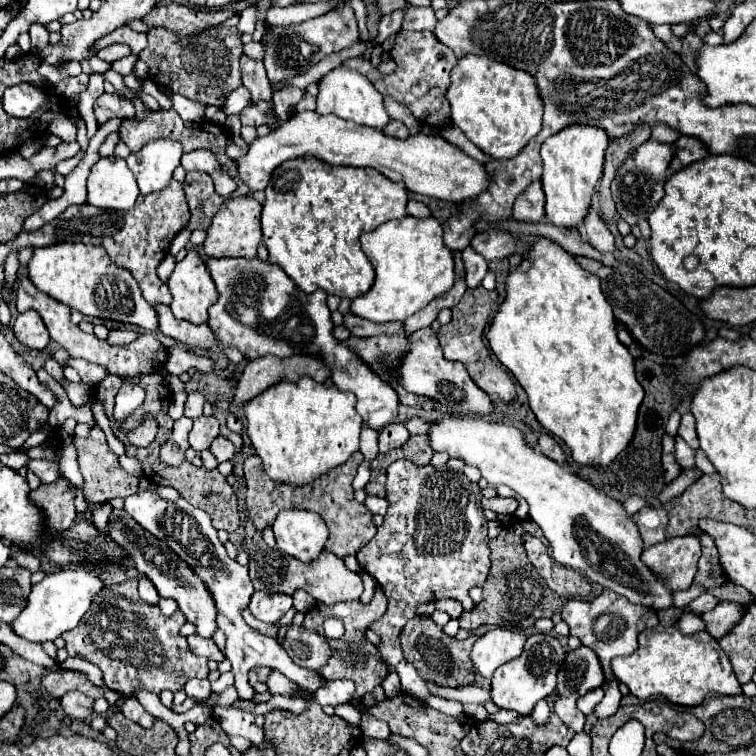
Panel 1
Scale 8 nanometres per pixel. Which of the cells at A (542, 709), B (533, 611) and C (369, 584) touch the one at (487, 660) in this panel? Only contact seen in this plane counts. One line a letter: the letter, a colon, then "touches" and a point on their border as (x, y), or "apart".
A: apart
B: touches (508, 629)
C: apart

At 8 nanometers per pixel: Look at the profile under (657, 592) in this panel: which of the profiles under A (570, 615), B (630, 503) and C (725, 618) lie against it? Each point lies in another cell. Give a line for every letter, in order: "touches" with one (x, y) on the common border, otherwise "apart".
A: touches (629, 600)
B: touches (624, 509)
C: apart

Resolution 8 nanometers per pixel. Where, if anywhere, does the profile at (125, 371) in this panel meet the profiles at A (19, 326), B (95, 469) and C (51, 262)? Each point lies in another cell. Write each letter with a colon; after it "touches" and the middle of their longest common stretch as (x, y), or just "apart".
A: touches (41, 319)
B: apart
C: touches (46, 293)

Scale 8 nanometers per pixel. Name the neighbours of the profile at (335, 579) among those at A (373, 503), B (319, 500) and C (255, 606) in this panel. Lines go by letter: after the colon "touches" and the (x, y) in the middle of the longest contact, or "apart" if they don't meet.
A: apart
B: touches (334, 553)
C: touches (273, 593)

